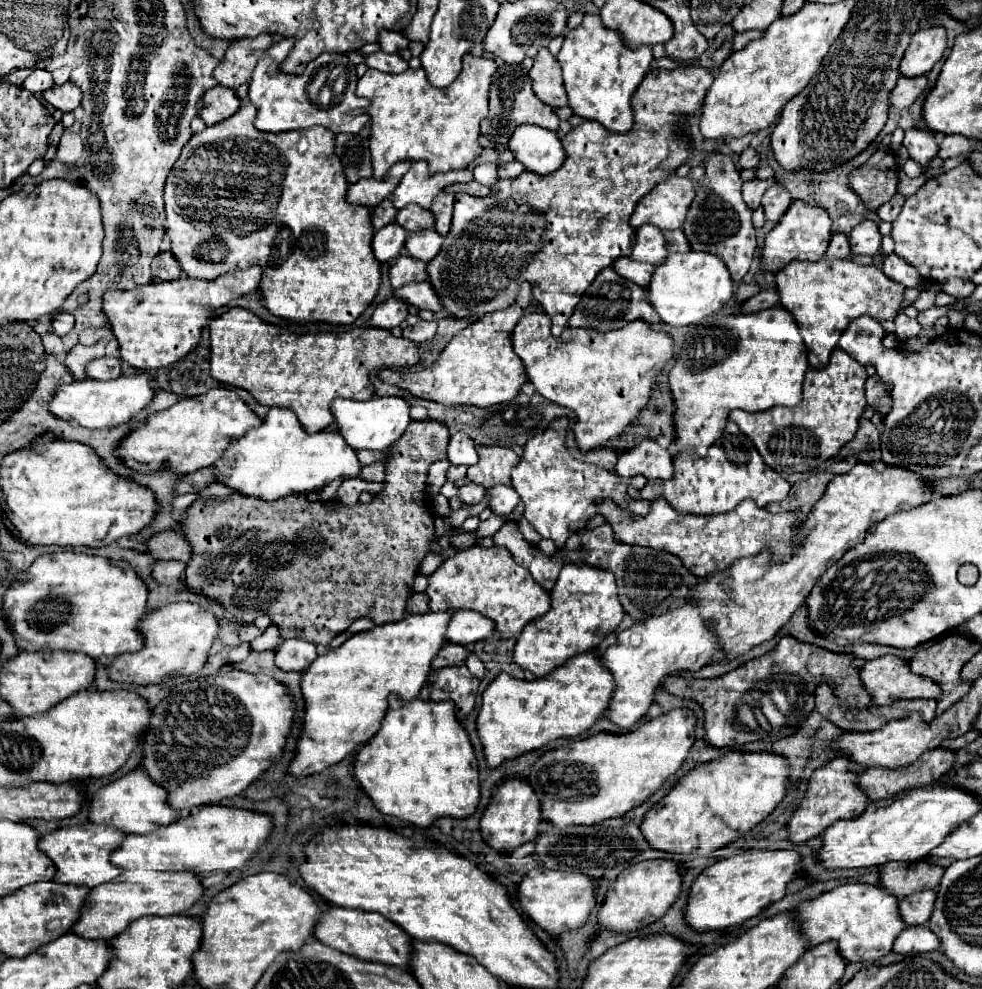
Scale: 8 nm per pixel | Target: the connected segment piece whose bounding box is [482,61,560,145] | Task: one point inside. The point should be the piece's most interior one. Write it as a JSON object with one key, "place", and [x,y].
{"place":[512,102]}

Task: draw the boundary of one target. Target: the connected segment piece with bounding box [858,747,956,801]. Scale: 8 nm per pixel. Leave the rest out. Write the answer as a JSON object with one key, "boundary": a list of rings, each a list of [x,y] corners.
{"boundary":[[[932,749],[924,753],[918,761],[914,761],[908,767],[888,769],[888,767],[868,767],[858,777],[858,785],[868,793],[872,801],[892,797],[908,787],[926,785],[928,781],[938,781],[942,775],[946,775],[956,761],[956,751],[952,749]]]}

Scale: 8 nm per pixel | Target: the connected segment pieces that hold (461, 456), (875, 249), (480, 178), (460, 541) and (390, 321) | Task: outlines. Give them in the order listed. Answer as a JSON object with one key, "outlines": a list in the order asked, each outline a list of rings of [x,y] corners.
{"outlines":[[[[454,431],[450,437],[448,445],[448,461],[452,465],[476,465],[478,453],[476,453],[476,443],[462,431]]],[[[862,221],[860,225],[856,225],[850,233],[850,247],[852,253],[870,255],[876,261],[882,261],[884,251],[882,251],[882,235],[878,231],[878,225],[874,221]]],[[[482,163],[482,165],[474,167],[474,181],[482,183],[482,185],[488,185],[488,187],[496,185],[496,183],[500,181],[498,171],[496,171],[496,165],[492,165],[492,163]]],[[[464,531],[464,533],[456,533],[450,537],[450,543],[456,547],[456,549],[468,549],[472,545],[478,543],[478,537],[474,531]]],[[[390,297],[388,301],[384,301],[376,307],[376,311],[370,319],[370,325],[382,327],[382,329],[392,329],[396,325],[402,325],[406,317],[408,317],[408,303],[398,297]]]]}

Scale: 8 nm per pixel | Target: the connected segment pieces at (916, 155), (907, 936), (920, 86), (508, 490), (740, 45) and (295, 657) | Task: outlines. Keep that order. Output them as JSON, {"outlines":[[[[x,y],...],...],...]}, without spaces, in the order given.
{"outlines":[[[[908,129],[906,137],[904,137],[904,145],[910,151],[910,157],[914,161],[918,161],[922,167],[926,167],[930,163],[932,157],[936,157],[938,153],[938,145],[936,145],[936,137],[932,131],[922,131],[922,129]]],[[[924,925],[906,927],[900,937],[896,937],[896,953],[910,955],[910,953],[928,953],[940,949],[940,939]]],[[[900,77],[896,87],[890,93],[890,103],[898,109],[910,107],[920,93],[926,91],[928,77]]],[[[496,485],[488,491],[488,495],[490,495],[490,509],[498,515],[510,515],[520,503],[520,497],[516,497],[516,491],[508,485]]],[[[744,31],[744,33],[736,33],[734,39],[732,39],[732,51],[740,51],[740,49],[744,49],[750,41],[760,39],[760,37],[762,37],[762,31]]],[[[286,639],[276,649],[276,667],[282,671],[306,671],[310,663],[318,657],[316,645],[304,639]]]]}

